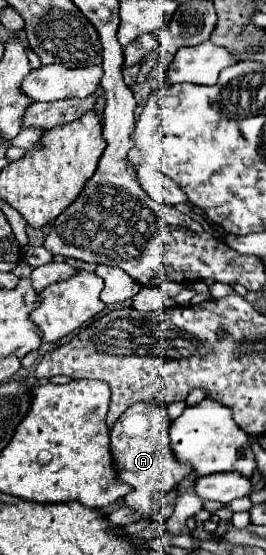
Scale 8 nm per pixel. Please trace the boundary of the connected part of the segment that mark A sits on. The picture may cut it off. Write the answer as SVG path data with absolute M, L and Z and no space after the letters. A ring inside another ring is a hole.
M138 402L118 418L118 422L112 426L112 432L110 432L118 478L122 482L128 482L134 488L128 496L124 496L124 504L140 512L140 516L148 520L152 520L154 514L160 510L164 502L162 498L172 488L176 488L178 482L182 482L192 470L190 464L182 464L174 458L174 452L170 448L168 428L170 428L170 418L168 418L166 404ZM130 420L132 424L140 424L140 426L132 426Z

